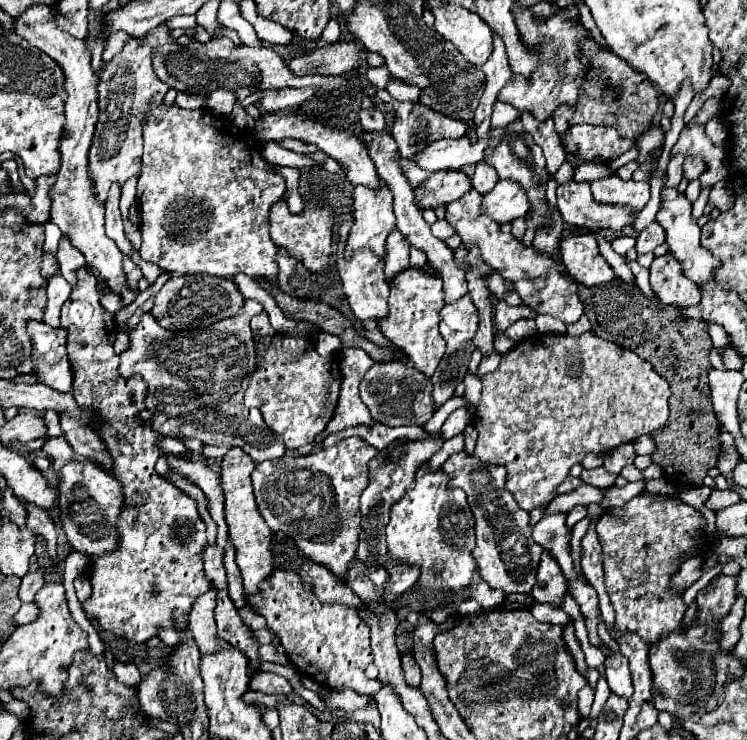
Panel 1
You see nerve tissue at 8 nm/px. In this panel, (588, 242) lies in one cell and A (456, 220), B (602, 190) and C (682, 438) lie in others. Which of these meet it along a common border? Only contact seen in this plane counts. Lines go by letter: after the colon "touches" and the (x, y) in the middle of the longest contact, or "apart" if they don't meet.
A: touches (561, 260)
B: apart
C: touches (601, 284)

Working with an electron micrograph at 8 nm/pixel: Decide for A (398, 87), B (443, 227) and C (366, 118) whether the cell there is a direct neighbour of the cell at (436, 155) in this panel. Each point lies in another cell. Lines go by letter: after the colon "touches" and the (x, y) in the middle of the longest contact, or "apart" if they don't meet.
A: apart
B: apart
C: apart

